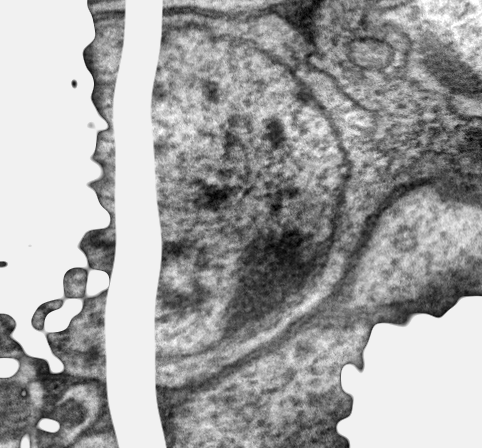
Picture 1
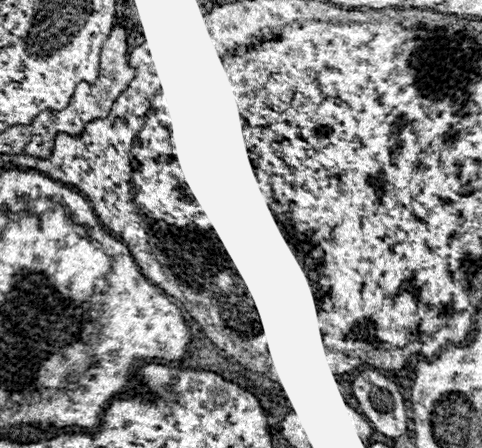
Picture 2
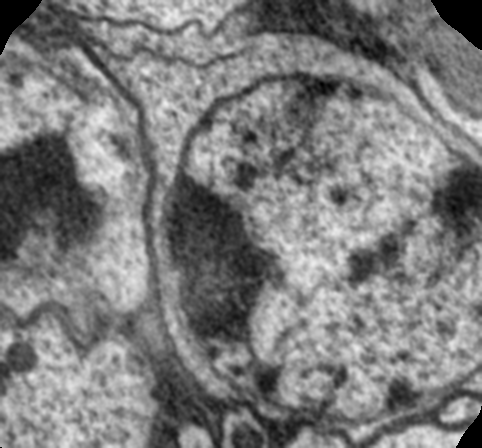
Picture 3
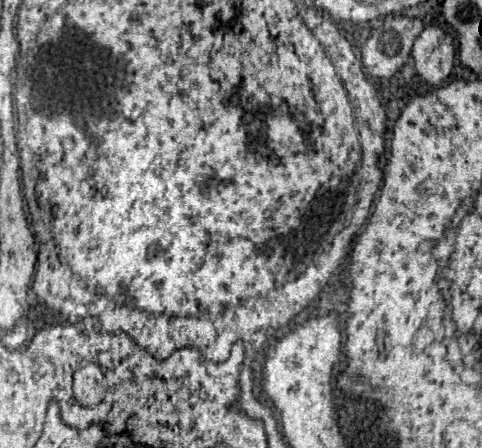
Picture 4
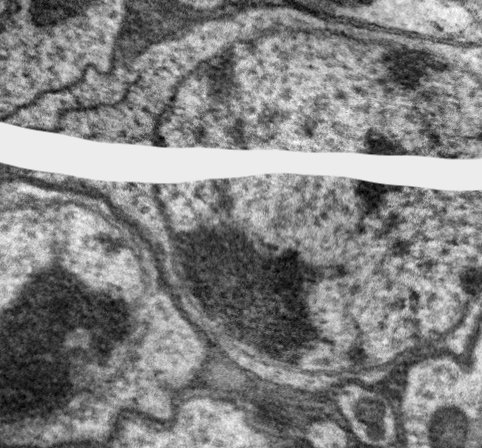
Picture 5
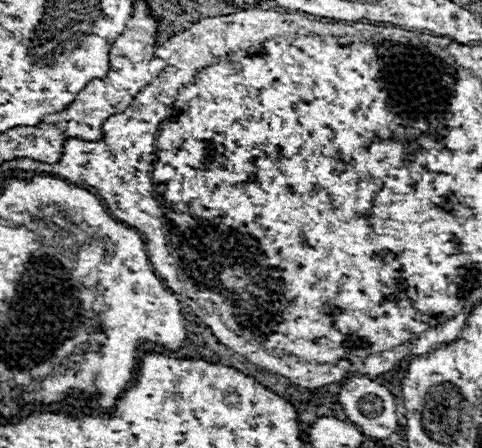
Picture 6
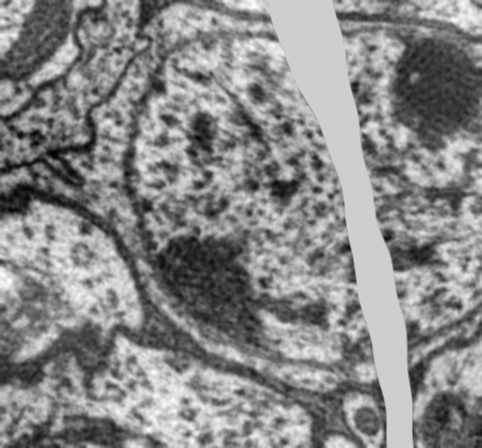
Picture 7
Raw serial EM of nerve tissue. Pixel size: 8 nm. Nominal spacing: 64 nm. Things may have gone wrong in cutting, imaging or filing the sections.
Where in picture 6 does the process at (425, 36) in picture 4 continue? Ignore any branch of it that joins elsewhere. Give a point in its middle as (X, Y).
(335, 440)

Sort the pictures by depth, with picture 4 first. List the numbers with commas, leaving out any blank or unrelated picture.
4, 1, 7, 6, 2, 3, 5

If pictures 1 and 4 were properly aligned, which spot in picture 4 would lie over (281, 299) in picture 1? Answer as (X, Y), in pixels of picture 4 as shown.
(327, 232)

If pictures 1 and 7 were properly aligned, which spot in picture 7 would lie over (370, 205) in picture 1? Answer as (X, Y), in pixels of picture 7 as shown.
(110, 220)

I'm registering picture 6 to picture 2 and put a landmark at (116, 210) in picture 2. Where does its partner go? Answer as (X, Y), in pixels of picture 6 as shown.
(131, 201)

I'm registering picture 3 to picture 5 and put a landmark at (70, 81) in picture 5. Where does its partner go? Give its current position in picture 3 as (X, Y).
(167, 26)

